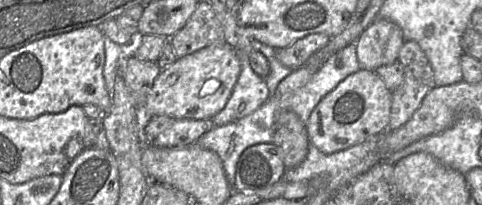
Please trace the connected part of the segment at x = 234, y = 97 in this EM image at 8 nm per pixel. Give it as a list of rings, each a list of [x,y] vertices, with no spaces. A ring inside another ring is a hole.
[[[236,51],[240,61],[240,75],[225,107],[212,120],[222,126],[252,114],[270,97],[265,80],[251,68],[248,54]]]

